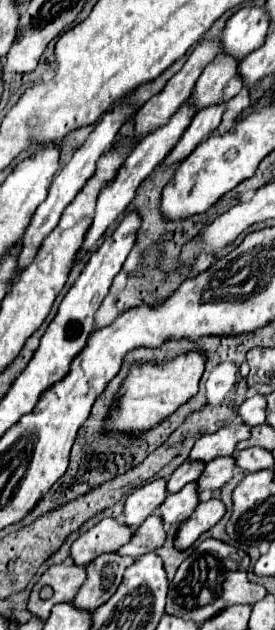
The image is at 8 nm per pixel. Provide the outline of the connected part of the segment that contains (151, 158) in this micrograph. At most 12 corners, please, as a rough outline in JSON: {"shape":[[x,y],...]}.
{"shape":[[182,104],[164,128],[136,142],[100,190],[80,258],[124,214],[140,182],[188,128]]}

